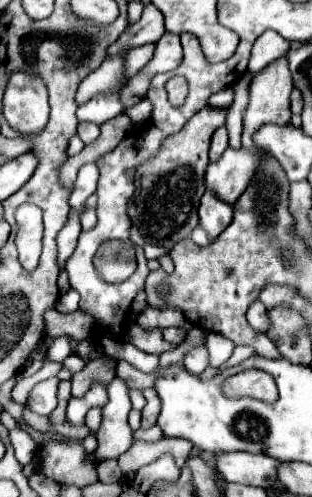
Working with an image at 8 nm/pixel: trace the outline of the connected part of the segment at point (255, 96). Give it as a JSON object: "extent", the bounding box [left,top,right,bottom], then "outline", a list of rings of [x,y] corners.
{"extent":[243,56,293,148],"outline":[[[287,56],[277,58],[275,62],[271,62],[269,66],[265,66],[261,72],[257,72],[257,76],[253,78],[251,86],[249,86],[249,106],[243,114],[243,146],[245,148],[255,148],[251,142],[251,134],[261,126],[261,124],[289,124],[291,120],[291,110],[289,110],[289,96],[293,90],[293,80],[291,80],[291,72],[289,72],[289,64],[287,64]]]}

